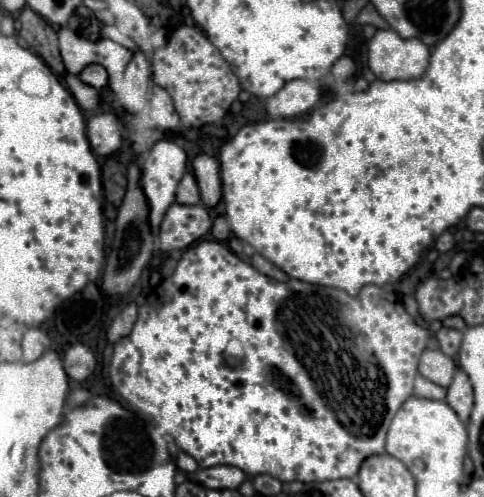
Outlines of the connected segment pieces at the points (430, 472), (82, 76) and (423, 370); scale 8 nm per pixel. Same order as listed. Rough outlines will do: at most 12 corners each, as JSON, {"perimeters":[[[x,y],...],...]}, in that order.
{"perimeters":[[[412,395],[386,453],[416,481],[458,479],[466,425],[446,401]],[[98,63],[78,73],[84,85],[98,91],[110,81],[108,71]],[[424,349],[420,375],[448,387],[456,361],[440,349]]]}

